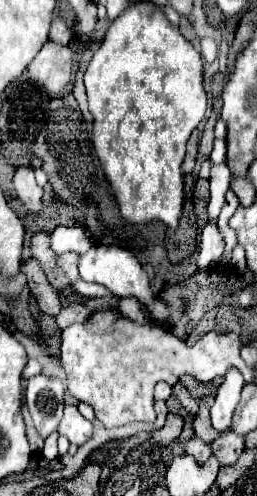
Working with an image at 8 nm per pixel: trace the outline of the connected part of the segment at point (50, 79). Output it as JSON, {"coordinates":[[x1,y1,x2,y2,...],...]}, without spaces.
{"coordinates":[[47,40,39,54,29,64,29,74,37,85,45,86,45,92,53,98,60,95,71,82,73,74,73,52,69,46]]}

